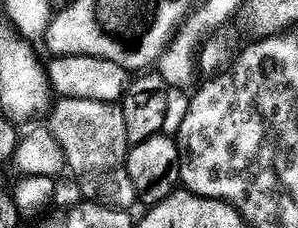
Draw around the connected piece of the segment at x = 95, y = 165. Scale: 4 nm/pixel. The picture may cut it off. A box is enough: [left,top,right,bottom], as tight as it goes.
[48,97,130,178]

